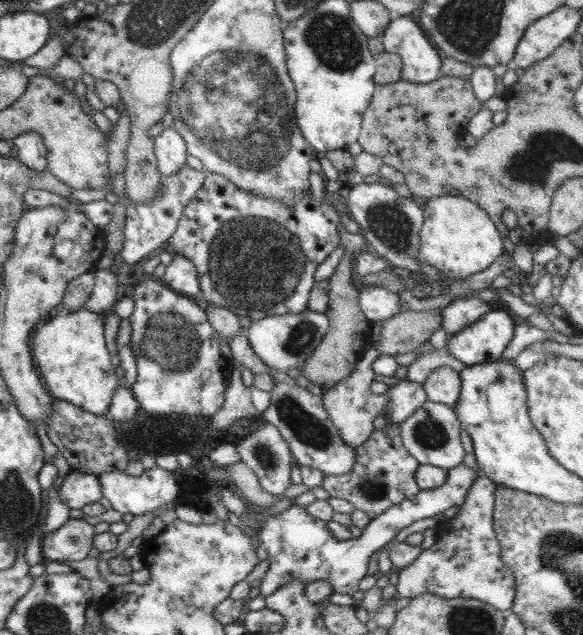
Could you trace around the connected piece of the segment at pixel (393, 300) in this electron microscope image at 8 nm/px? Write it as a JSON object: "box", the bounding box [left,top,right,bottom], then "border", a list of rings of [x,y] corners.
{"box":[359,286,399,321],"border":[[[382,286],[363,287],[359,292],[359,307],[370,321],[384,321],[398,315],[399,294]]]}

